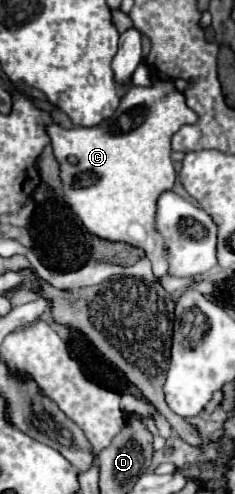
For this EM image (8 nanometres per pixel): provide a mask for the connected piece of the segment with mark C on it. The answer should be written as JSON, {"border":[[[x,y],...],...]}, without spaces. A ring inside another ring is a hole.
{"border":[[[154,74],[150,86],[132,86],[118,110],[114,112],[114,118],[110,116],[106,122],[94,128],[62,128],[58,124],[48,126],[48,134],[52,138],[54,154],[60,162],[60,178],[64,184],[64,198],[66,204],[72,208],[72,212],[82,220],[84,228],[104,240],[122,240],[130,246],[142,248],[146,256],[154,262],[156,276],[166,276],[168,270],[160,268],[166,264],[162,258],[164,238],[156,230],[156,202],[162,192],[168,192],[174,188],[176,182],[176,170],[170,160],[170,140],[184,124],[196,124],[198,114],[192,112],[186,104],[186,96],[174,86],[174,82],[166,74]]]}

